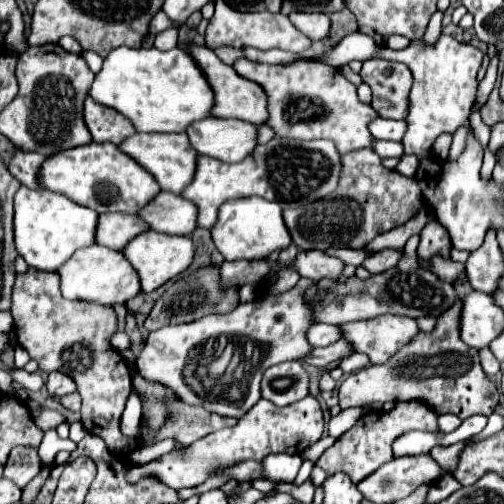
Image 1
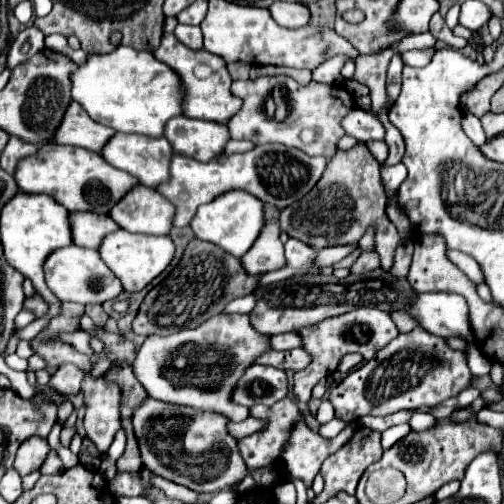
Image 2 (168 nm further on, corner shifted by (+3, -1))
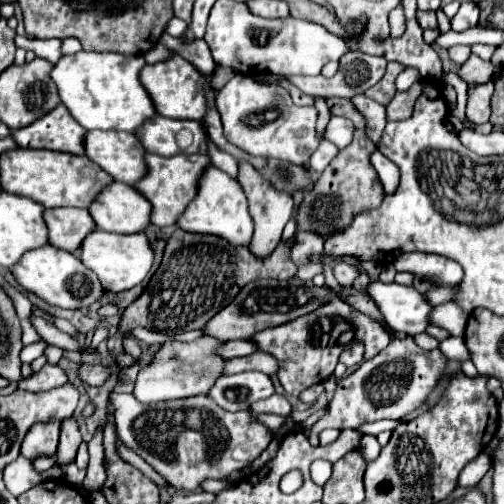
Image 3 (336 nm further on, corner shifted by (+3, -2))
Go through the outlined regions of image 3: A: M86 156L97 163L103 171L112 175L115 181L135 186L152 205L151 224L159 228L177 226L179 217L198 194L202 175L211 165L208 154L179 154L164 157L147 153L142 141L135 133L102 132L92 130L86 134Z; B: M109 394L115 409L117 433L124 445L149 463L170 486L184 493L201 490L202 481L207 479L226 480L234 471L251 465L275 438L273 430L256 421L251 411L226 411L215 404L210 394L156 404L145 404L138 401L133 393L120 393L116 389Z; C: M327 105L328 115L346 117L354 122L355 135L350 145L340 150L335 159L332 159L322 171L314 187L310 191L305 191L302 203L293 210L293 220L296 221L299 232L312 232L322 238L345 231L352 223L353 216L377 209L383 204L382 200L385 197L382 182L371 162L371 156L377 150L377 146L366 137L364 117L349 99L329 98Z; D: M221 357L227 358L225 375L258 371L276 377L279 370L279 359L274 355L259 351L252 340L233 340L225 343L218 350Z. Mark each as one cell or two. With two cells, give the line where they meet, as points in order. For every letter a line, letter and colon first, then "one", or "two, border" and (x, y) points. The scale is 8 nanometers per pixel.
A: two, border (147, 153), (145, 155), (145, 162), (148, 165), (148, 172), (136, 186)
B: one
C: one
D: two, border (259, 351), (235, 356), (227, 360)

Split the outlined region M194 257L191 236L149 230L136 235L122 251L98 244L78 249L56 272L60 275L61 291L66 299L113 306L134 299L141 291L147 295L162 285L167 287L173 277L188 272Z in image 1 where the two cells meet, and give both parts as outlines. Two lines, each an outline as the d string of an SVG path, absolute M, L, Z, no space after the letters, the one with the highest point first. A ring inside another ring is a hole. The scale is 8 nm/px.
M149 230L136 235L122 250L122 255L133 265L141 280L141 289L147 295L162 285L167 287L173 277L187 273L195 257L195 246L191 236L168 235Z
M98 244L74 252L66 263L57 268L61 278L61 291L66 299L97 303L105 306L126 303L142 291L138 272L134 270L122 251Z

